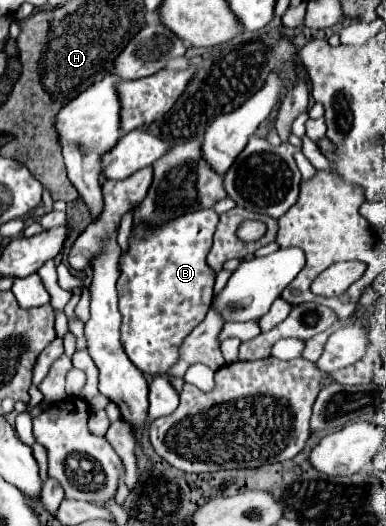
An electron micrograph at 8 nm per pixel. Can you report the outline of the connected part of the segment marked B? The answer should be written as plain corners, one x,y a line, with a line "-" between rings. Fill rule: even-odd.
213,208
197,210
173,218
161,226
149,226
147,222
133,224
129,236
129,248
121,258
121,276
117,280
119,312
121,312
121,344
129,360
141,368
143,374
167,374
173,364
177,364
179,348
185,336
205,318
213,302
213,282
215,274
207,266
205,258
211,250
213,234
219,216

